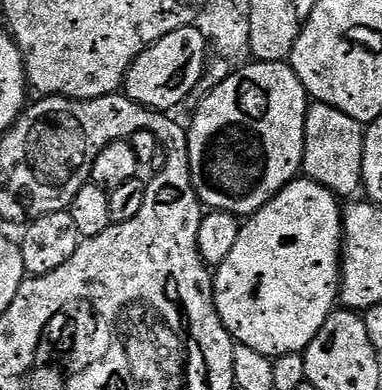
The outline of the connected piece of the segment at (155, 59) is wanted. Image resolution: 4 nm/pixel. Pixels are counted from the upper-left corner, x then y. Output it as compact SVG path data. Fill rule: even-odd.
M198 25L177 28L161 40L157 40L127 69L125 93L137 100L137 104L151 110L174 111L174 106L182 107L194 86L201 80L209 63L209 43Z

